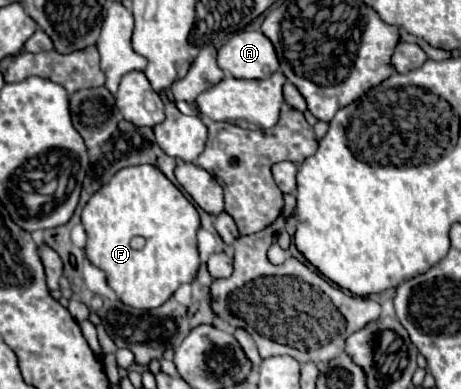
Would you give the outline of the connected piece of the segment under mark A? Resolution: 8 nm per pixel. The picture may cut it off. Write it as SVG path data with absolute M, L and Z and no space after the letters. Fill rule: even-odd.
M242 31L218 49L218 67L236 79L264 79L278 71L278 57L262 31Z

